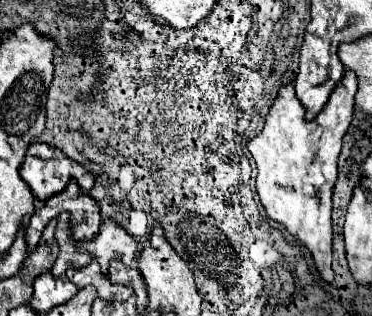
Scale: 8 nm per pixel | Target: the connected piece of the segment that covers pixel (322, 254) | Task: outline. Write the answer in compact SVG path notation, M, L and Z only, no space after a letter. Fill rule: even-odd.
M346 69L346 75L332 91L324 109L312 119L304 119L304 107L300 105L294 87L280 89L274 105L266 115L264 129L248 141L258 177L256 189L266 215L282 223L288 233L300 241L314 257L320 277L334 285L332 275L332 189L338 177L338 155L342 149L342 137L346 135L354 113L356 77Z

